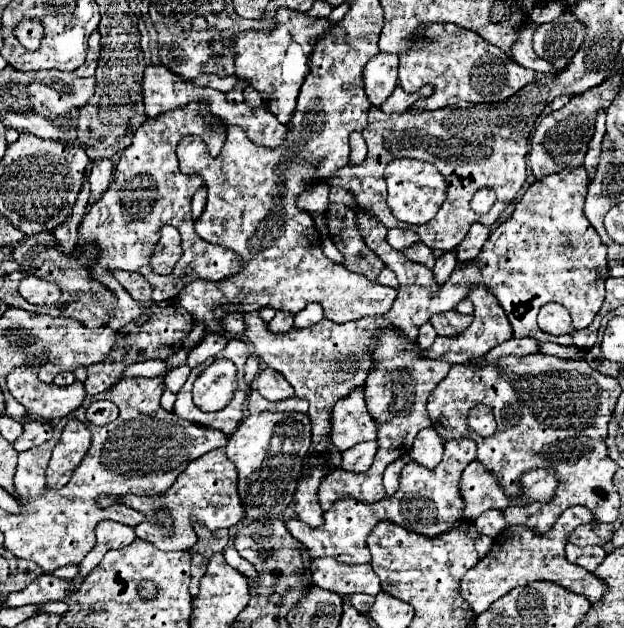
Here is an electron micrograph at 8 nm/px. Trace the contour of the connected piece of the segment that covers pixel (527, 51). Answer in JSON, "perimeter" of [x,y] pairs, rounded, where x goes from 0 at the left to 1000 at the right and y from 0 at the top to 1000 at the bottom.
{"perimeter":[[[851,35],[851,41],[841,41],[838,54],[832,57],[832,67],[825,67],[825,80],[822,80],[822,96],[841,108],[851,108],[857,115],[870,115],[870,118],[896,118],[896,111],[883,102],[873,99],[870,92],[864,92],[851,73],[851,57],[854,57],[854,45],[857,38]]]}

